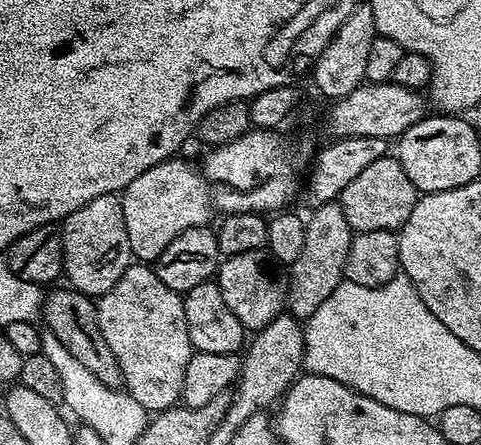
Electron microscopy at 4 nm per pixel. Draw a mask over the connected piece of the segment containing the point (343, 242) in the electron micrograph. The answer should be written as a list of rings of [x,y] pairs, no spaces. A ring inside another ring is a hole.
[[[337,201],[323,202],[313,207],[314,215],[306,218],[304,232],[304,249],[300,256],[288,268],[288,285],[286,287],[286,310],[297,320],[305,320],[336,292],[336,288],[344,280],[348,248],[352,231],[348,220],[344,220],[344,212]]]

